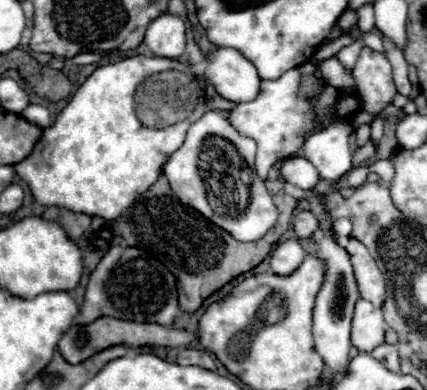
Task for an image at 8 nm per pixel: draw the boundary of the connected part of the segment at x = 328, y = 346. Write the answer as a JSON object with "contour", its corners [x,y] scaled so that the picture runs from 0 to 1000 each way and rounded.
{"contour":[[[768,590],[768,600],[754,615],[745,615],[745,662],[763,677],[763,718],[754,728],[754,744],[740,759],[740,785],[735,785],[735,892],[749,908],[749,918],[759,923],[759,933],[782,959],[792,959],[792,954],[806,954],[820,928],[820,918],[815,918],[820,826],[824,826],[824,805],[829,805],[829,779],[843,759],[838,759],[820,656],[801,631],[792,631],[778,590]]]}

